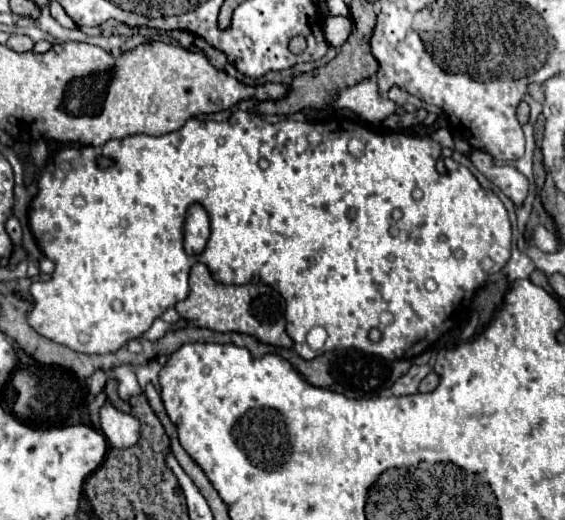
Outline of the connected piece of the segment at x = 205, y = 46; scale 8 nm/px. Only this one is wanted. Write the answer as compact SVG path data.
M195 37L195 45L207 55L207 59L211 61L211 65L215 67L215 69L219 69L219 71L225 71L225 67L227 67L227 57L221 53L221 51L217 51L215 47L211 47L205 39L201 39L201 37Z

